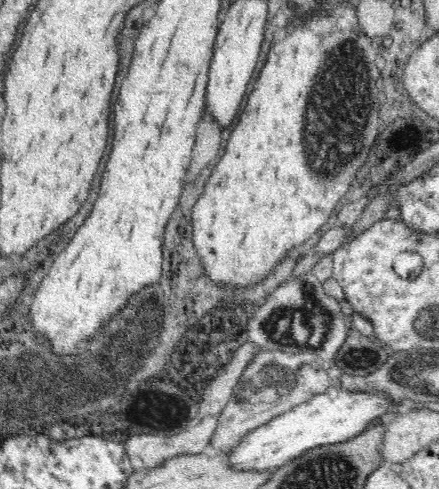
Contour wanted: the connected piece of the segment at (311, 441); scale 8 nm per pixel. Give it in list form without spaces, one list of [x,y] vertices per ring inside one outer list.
[[[330,385],[324,394],[318,394],[306,403],[292,406],[285,414],[276,416],[267,424],[248,432],[238,446],[227,451],[228,465],[238,471],[274,472],[314,447],[348,442],[356,438],[358,434],[366,432],[374,422],[383,422],[393,416],[394,408],[398,408],[394,399],[386,393],[374,391],[374,388],[367,388],[364,393],[352,393],[346,388],[338,390]]]

